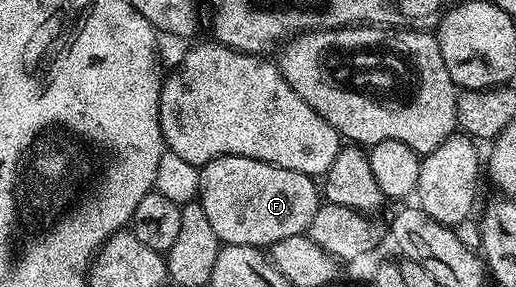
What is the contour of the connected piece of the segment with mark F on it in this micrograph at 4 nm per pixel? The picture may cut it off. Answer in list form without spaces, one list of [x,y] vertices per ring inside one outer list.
[[[217,157],[201,166],[196,201],[201,205],[204,215],[208,215],[208,224],[212,231],[216,231],[219,242],[269,247],[280,239],[297,237],[309,230],[312,215],[316,215],[320,204],[320,189],[315,178],[300,171],[288,171],[284,167],[247,157]]]

